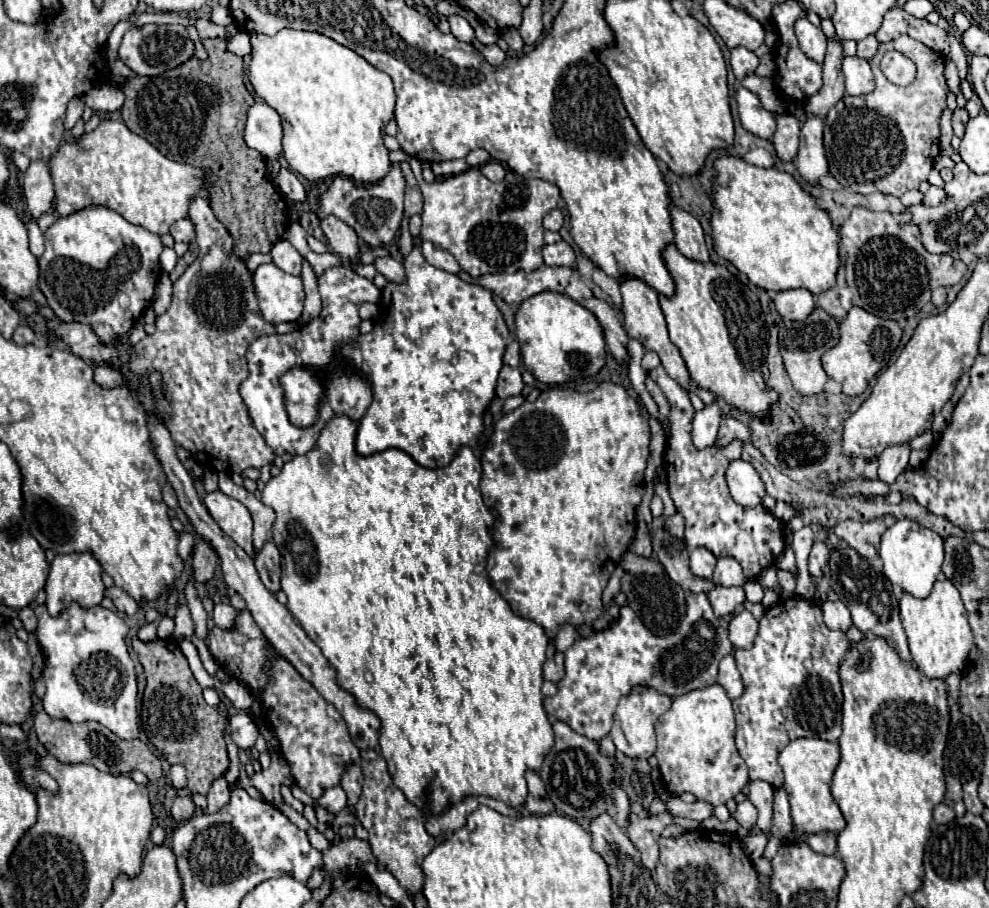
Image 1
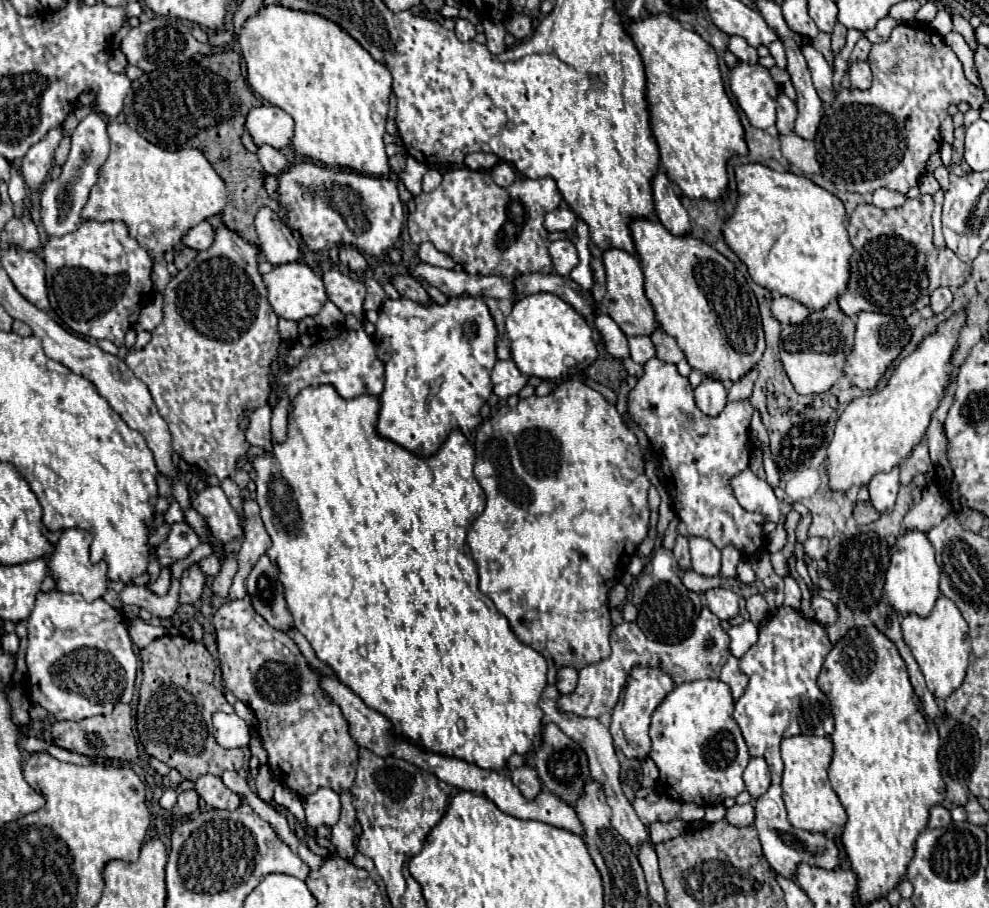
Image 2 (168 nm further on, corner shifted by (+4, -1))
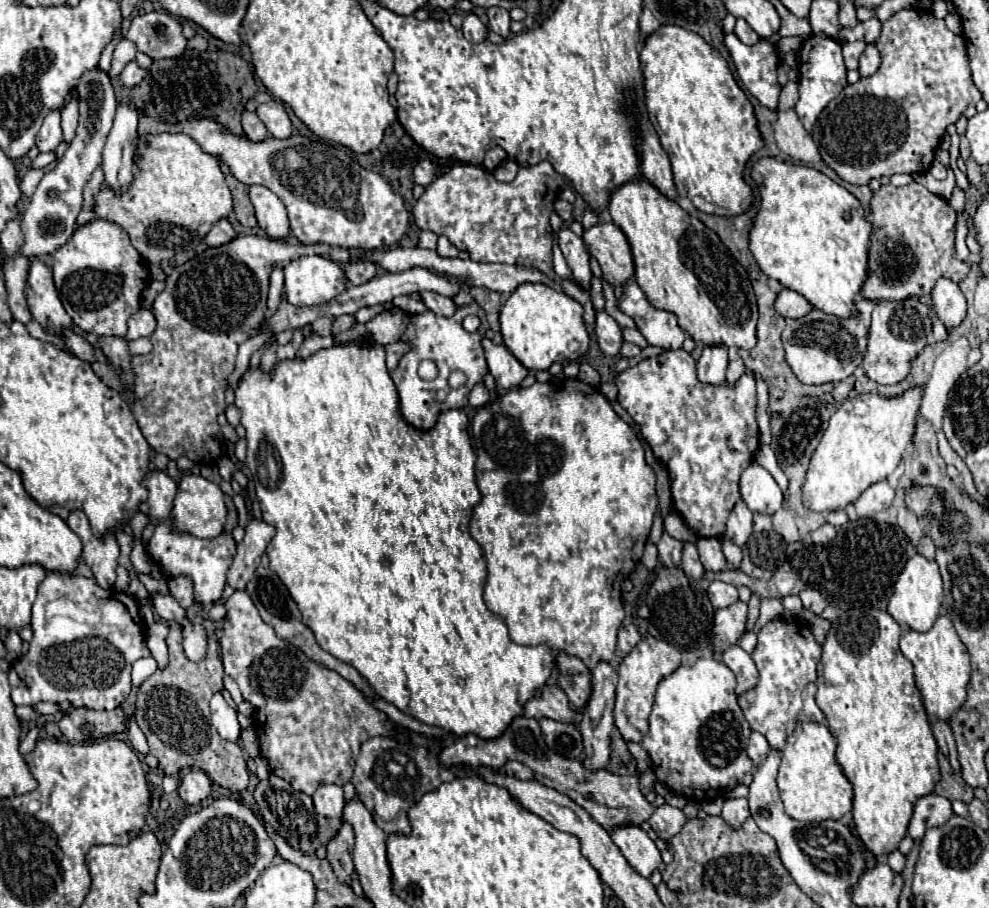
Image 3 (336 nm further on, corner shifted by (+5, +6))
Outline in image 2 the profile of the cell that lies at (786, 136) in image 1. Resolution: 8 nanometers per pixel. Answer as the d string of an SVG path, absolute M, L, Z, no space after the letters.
M780 93L776 107L776 127L778 133L790 133L794 129L794 121L798 117L796 101L792 101L786 93Z

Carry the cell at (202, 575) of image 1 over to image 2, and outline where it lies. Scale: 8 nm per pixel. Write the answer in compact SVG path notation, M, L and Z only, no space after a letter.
M198 565L188 567L180 577L180 603L196 603L204 591L208 577L198 569Z

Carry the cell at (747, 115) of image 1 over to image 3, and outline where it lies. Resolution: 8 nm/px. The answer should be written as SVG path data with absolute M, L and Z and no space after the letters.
M735 34L725 36L725 46L733 58L743 88L749 90L761 106L777 110L781 84L777 82L779 58L775 46L765 40L759 40L755 46L745 46Z

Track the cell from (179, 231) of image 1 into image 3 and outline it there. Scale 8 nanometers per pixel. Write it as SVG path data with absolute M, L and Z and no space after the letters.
M221 218L221 220L215 222L215 226L207 232L205 244L207 244L207 246L221 246L221 244L227 244L233 236L235 236L235 232L233 232L231 224L229 224L225 218Z

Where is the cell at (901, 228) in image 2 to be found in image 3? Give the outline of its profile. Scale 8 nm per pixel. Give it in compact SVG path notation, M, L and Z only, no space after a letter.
M891 184L881 186L879 192L873 194L867 222L871 222L871 238L869 238L869 262L867 262L867 282L863 282L861 294L867 300L883 302L883 300L907 300L911 296L929 296L935 282L939 278L949 278L953 282L961 282L971 266L961 262L955 254L955 210L943 198L931 194L923 184L909 184L895 188Z

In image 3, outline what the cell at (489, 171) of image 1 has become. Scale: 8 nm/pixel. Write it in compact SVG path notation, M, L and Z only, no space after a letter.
M505 160L501 166L495 168L493 174L499 182L511 182L517 176L517 170L519 170L519 166L513 160Z

